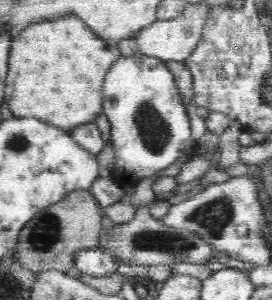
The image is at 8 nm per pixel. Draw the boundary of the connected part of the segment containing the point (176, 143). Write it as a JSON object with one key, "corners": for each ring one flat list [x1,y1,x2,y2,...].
{"corners":[[140,52,129,57,120,57,105,77,103,85,104,100,102,112,107,116,112,127,111,144,116,154,116,168,112,170,112,179,124,189,134,187,144,180,158,176,160,170,174,164,182,154,187,154,196,147,196,141,192,140,191,124,188,113,178,87,174,81,172,72,164,61,153,56,146,56]]}

